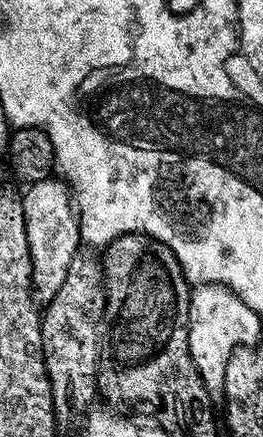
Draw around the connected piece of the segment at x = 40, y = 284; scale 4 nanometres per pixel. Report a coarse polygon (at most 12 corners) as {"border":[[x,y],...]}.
{"border":[[59,178],[21,196],[31,290],[53,299],[80,251],[73,193]]}

